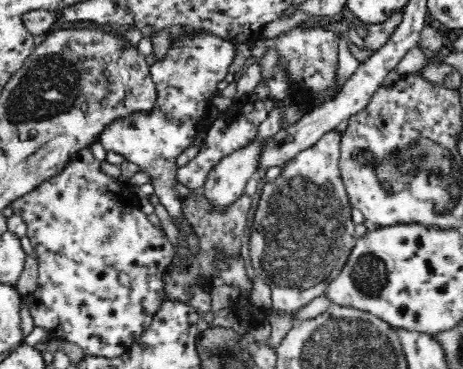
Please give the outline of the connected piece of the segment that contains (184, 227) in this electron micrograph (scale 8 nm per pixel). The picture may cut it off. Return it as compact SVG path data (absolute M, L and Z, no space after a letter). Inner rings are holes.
M195 32L195 36L184 38L179 47L171 47L164 59L149 67L149 75L155 80L158 94L157 104L151 111L137 111L135 116L109 124L101 132L99 142L106 152L119 154L149 174L155 193L160 197L160 204L167 210L172 222L178 228L181 242L189 257L198 255L199 239L185 218L182 199L173 191L177 184L175 161L199 136L198 130L214 98L217 84L225 80L229 66L237 55L236 45L210 32Z

